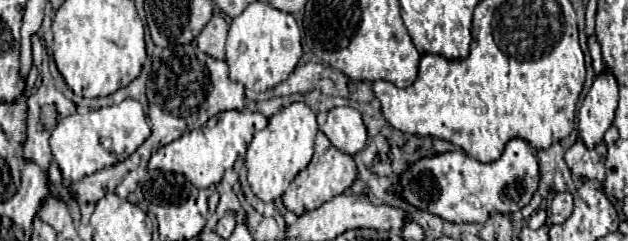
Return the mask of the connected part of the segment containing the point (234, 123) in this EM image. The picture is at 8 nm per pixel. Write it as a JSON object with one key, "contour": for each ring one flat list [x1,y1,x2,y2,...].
{"contour":[[228,110,212,116,208,122,188,132,186,136,162,146,148,162,148,168,166,170,166,172,178,172,184,174,194,186,198,188,210,188,220,182,222,174,234,166,238,158,244,158,246,148,254,136,254,132,266,128,268,118,258,112,246,112,246,110]]}

